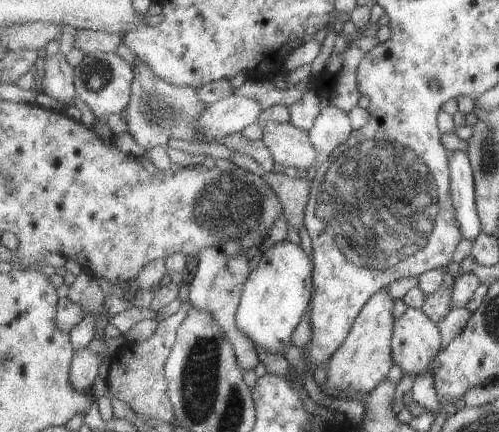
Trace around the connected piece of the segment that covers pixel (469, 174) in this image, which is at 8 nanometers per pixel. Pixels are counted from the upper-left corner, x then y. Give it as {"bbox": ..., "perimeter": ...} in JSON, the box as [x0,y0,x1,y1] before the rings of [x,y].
{"bbox":[450,150,483,241],"perimeter":[[[456,150],[450,155],[452,201],[457,211],[463,237],[471,241],[483,231],[477,208],[475,171],[467,151]]]}

